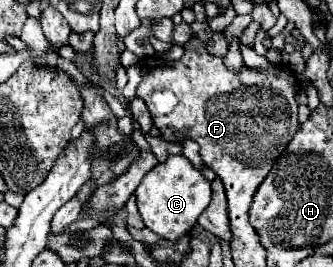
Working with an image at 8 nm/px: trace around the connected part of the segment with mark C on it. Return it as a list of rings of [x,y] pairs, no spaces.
[[[169,155],[165,163],[159,163],[143,177],[139,187],[135,189],[135,197],[137,197],[137,209],[143,217],[145,227],[161,235],[163,239],[175,243],[181,235],[185,235],[197,223],[197,217],[209,205],[211,185],[201,175],[201,171],[197,171],[189,163],[187,157]]]

